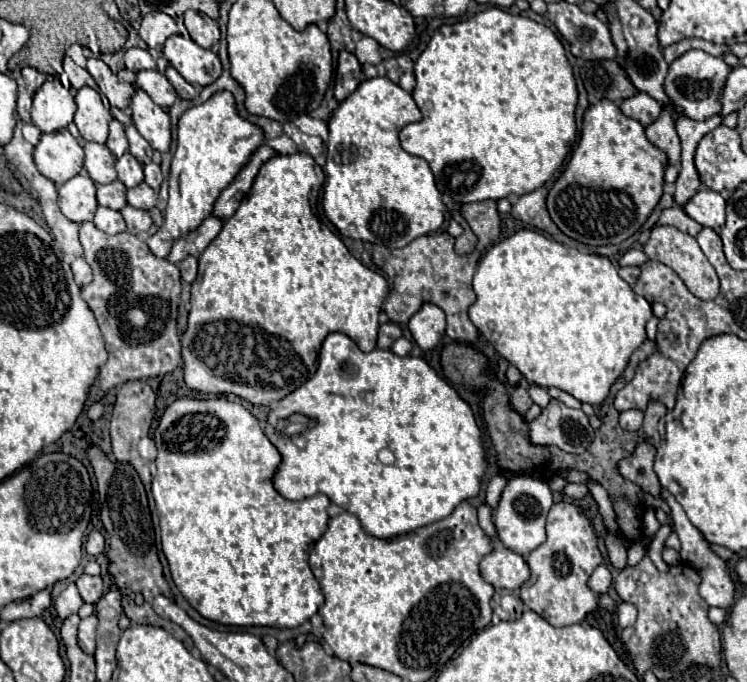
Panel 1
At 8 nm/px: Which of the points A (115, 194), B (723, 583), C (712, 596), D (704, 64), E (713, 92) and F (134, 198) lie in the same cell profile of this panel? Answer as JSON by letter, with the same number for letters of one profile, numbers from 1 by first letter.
{"A":1,"B":2,"C":2,"D":3,"E":3,"F":4}

